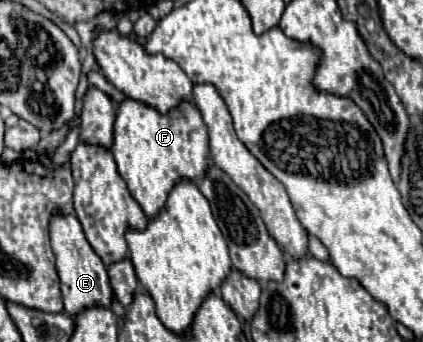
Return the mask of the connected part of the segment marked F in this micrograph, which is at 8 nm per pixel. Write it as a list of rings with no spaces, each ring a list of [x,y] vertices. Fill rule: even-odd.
[[[126,99],[116,109],[114,145],[112,155],[118,163],[118,173],[128,185],[130,195],[142,207],[148,219],[156,219],[166,205],[168,193],[180,181],[200,181],[210,169],[210,145],[206,125],[196,111],[182,113],[180,109],[196,109],[190,103],[182,103],[178,109],[160,115],[156,109]]]

